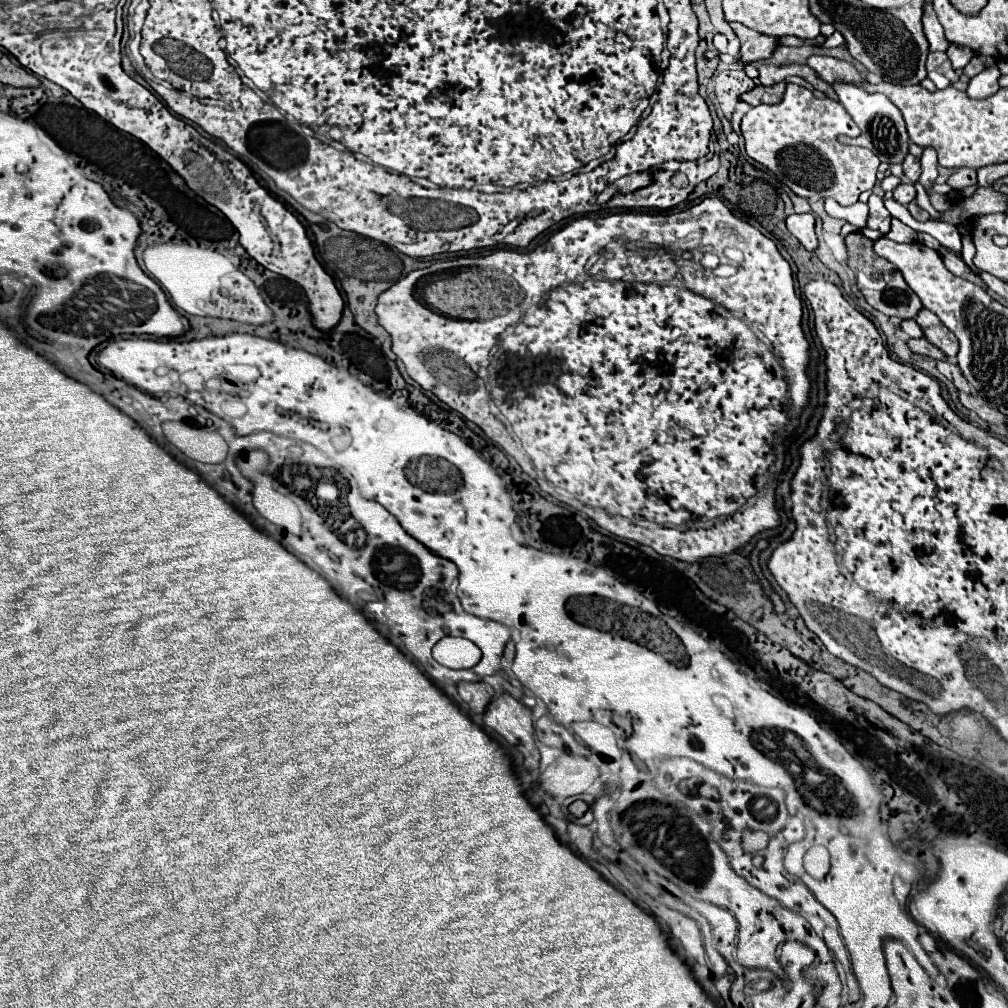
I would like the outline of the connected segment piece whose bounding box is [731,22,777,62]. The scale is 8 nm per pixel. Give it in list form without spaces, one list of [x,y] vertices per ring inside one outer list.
[[[739,22],[731,24],[731,28],[737,34],[737,38],[741,40],[741,58],[745,62],[767,60],[767,58],[771,58],[773,50],[777,48],[775,38],[769,38],[769,36],[755,32],[755,30],[749,30],[747,26],[743,26]]]

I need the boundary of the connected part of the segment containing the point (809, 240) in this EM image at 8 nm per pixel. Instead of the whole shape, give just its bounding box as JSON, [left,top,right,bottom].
[785,214,817,250]

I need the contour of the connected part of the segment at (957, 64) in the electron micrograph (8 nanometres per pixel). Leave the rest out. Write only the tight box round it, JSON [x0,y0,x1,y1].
[947,44,975,70]

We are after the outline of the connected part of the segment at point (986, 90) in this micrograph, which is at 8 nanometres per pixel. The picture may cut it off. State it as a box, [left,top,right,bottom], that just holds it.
[967,66,1001,98]

